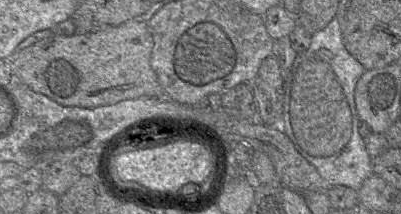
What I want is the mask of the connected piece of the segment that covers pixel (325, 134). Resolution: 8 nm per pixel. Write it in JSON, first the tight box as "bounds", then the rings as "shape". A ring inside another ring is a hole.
{"bounds":[280,18,373,190],"shape":[[[337,18],[312,34],[310,47],[296,55],[289,74],[284,76],[284,106],[280,127],[296,150],[312,164],[329,186],[342,185],[359,190],[363,181],[373,174],[372,158],[359,134],[360,118],[355,106],[355,88],[367,70],[346,49]]]}

